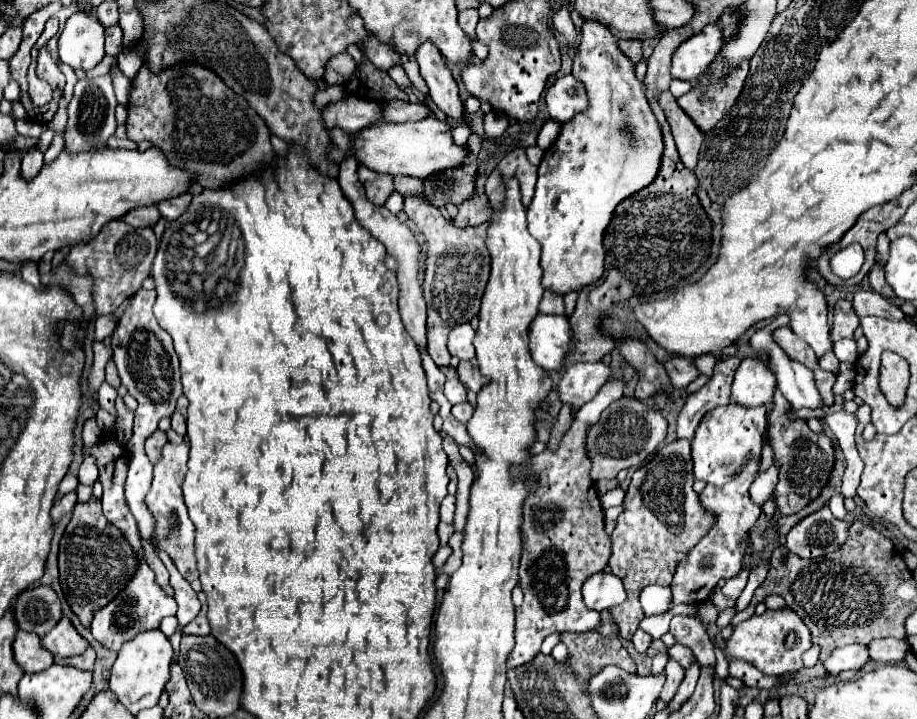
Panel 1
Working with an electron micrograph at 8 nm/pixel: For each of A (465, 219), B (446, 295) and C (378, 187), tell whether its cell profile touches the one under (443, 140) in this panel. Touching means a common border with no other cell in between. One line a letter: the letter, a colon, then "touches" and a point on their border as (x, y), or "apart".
A: apart
B: touches (409, 176)
C: touches (376, 170)

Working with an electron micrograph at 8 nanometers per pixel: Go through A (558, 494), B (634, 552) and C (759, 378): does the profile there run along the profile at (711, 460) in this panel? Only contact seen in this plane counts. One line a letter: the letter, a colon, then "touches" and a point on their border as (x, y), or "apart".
A: apart
B: touches (691, 460)
C: touches (754, 406)

